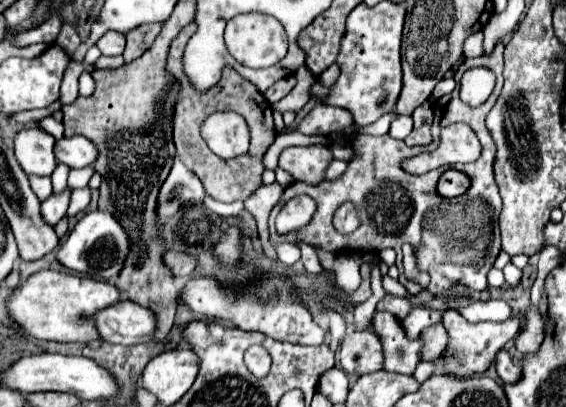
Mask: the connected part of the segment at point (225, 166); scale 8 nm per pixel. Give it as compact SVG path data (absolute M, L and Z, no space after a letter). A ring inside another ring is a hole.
M194 23L186 25L180 35L172 41L170 45L170 53L168 53L168 71L182 83L182 91L180 91L180 101L176 103L176 117L174 117L174 143L176 143L176 151L178 151L178 157L180 161L192 169L206 193L216 199L216 201L222 201L222 203L232 203L232 201L246 201L252 191L262 185L262 171L264 171L264 163L262 163L262 157L264 153L268 151L268 147L274 143L276 139L276 131L274 131L274 119L272 119L272 107L270 103L264 99L264 95L248 81L244 79L240 73L236 73L232 67L226 67L224 73L222 73L222 79L210 87L208 91L196 91L188 77L184 75L184 69L182 69L182 55L184 55L184 47L188 43L188 39L192 37L194 33ZM216 111L236 111L240 113L248 125L250 125L250 133L252 133L252 147L246 155L240 155L240 157L234 157L234 159L220 159L216 157L208 145L204 143L204 139L200 137L200 125L202 121L216 113Z

